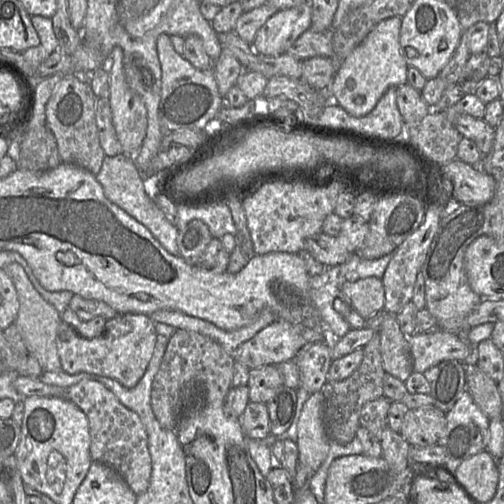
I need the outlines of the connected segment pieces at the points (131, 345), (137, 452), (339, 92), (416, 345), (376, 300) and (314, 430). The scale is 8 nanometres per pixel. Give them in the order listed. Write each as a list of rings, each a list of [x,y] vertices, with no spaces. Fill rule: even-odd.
[[[117,314],[107,320],[101,335],[85,338],[70,325],[61,322],[58,327],[56,345],[62,371],[68,374],[81,372],[104,376],[118,381],[126,388],[133,388],[144,375],[154,352],[157,331],[154,321],[144,314]]]
[[[19,376],[14,381],[16,391],[23,397],[51,397],[67,400],[85,413],[89,422],[90,455],[115,470],[138,496],[147,491],[152,473],[148,436],[139,416],[125,407],[102,383],[84,379],[79,383],[60,387],[42,382],[39,378]]]
[[[390,17],[381,21],[342,62],[330,85],[330,93],[335,103],[351,116],[367,115],[389,88],[407,82],[409,66],[401,53],[400,29],[400,17]]]
[[[441,329],[407,335],[407,341],[413,372],[420,373],[445,360],[465,361],[475,347],[467,339]]]
[[[367,277],[345,283],[343,293],[349,305],[363,318],[369,318],[384,310],[384,286],[377,277]]]
[[[321,392],[311,393],[297,421],[295,443],[299,451],[298,460],[309,469],[312,475],[325,461],[330,446],[323,424],[323,408],[324,395]]]

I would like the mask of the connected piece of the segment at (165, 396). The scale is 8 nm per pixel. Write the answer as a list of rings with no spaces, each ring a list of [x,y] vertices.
[[[177,329],[169,338],[153,382],[150,404],[159,424],[176,431],[180,421],[206,406],[221,407],[232,388],[234,360],[209,337],[198,332]]]

